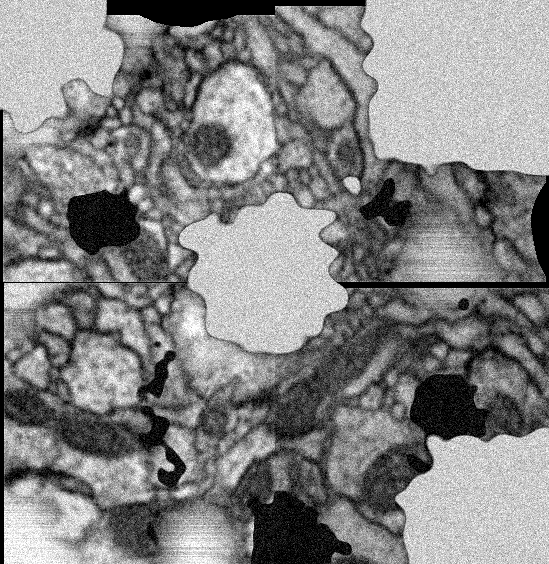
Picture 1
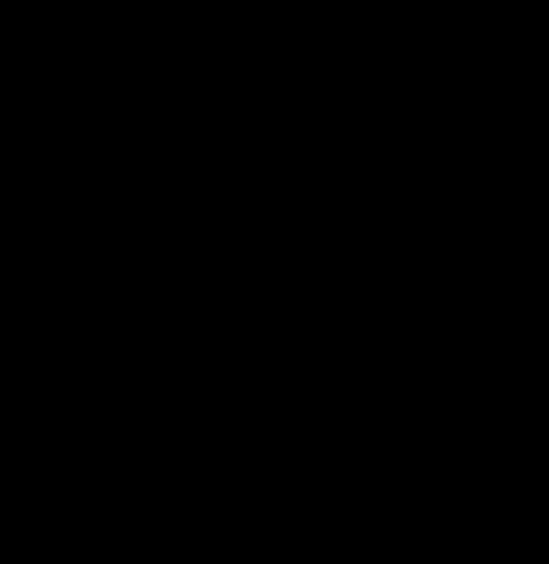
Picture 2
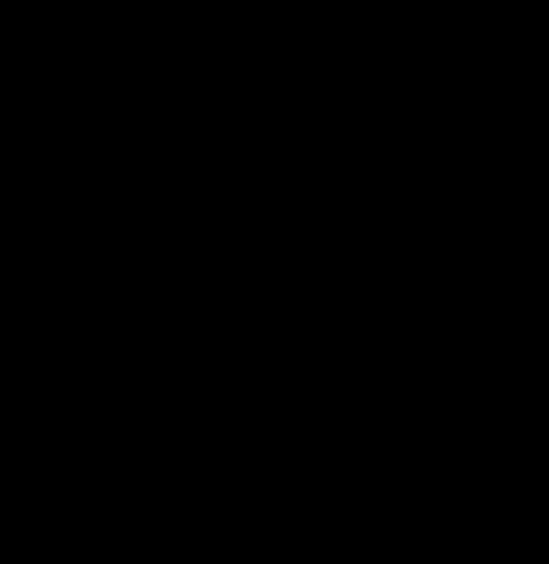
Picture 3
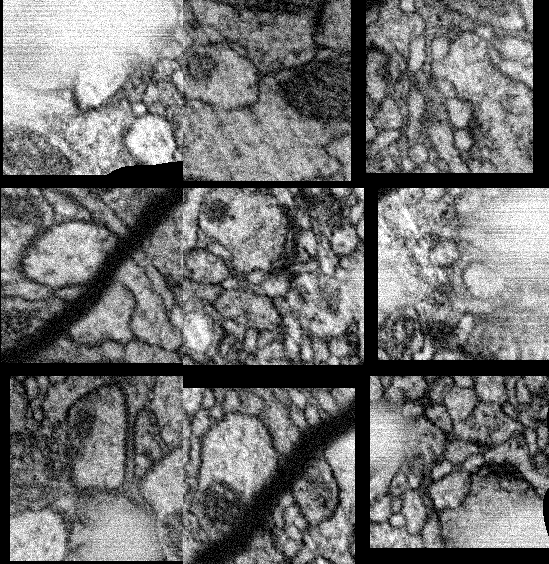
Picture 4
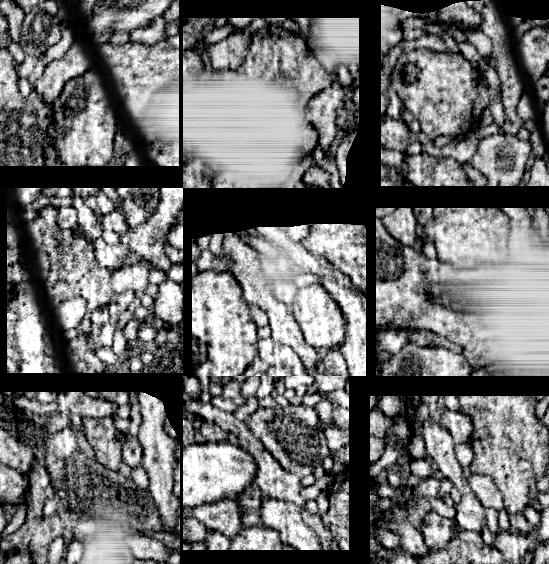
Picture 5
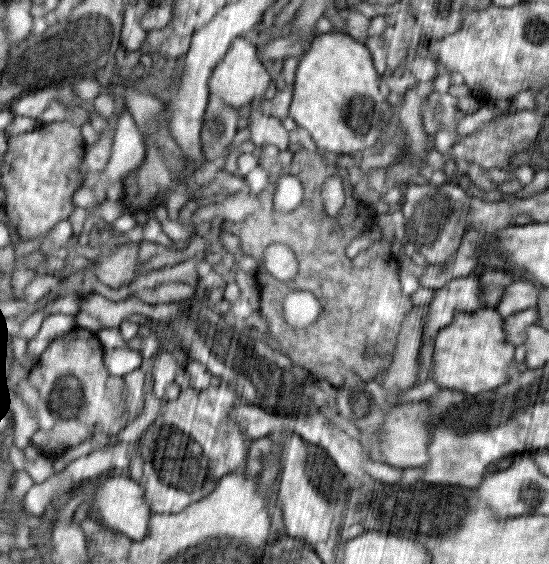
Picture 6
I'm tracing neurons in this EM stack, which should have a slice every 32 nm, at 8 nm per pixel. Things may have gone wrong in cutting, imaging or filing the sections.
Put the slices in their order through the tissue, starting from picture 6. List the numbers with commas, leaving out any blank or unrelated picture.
6, 1, 5, 4

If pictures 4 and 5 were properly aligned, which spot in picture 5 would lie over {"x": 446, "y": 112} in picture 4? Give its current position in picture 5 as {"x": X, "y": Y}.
{"x": 450, "y": 427}

